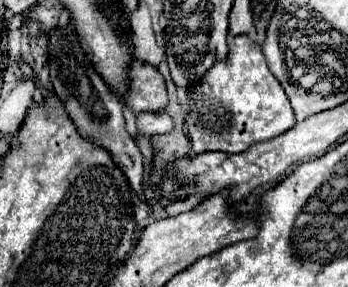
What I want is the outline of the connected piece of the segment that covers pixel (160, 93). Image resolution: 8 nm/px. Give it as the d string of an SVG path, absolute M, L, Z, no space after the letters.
M132 61L130 65L130 91L124 103L140 111L162 111L168 105L168 91L158 67L146 61Z

